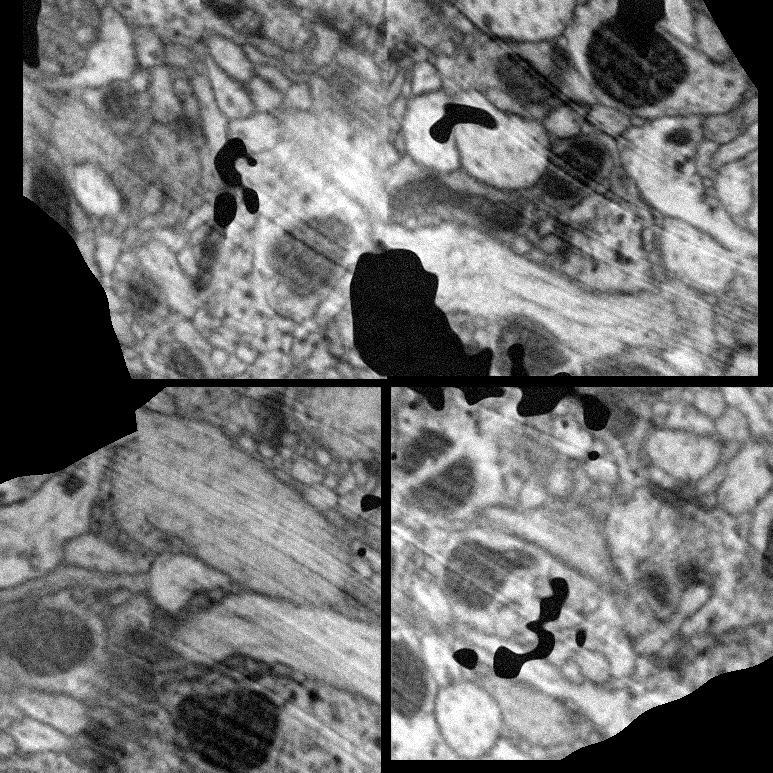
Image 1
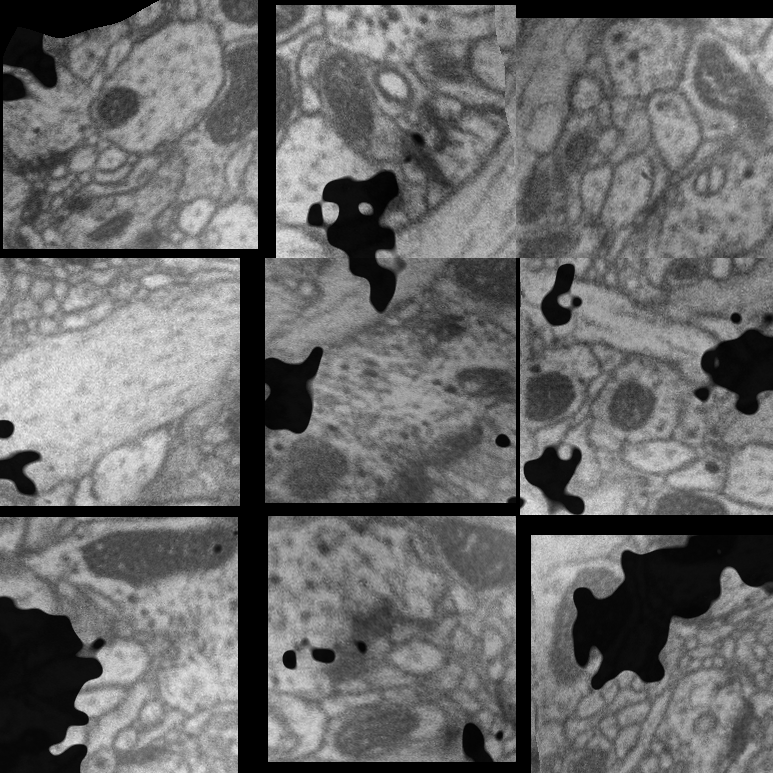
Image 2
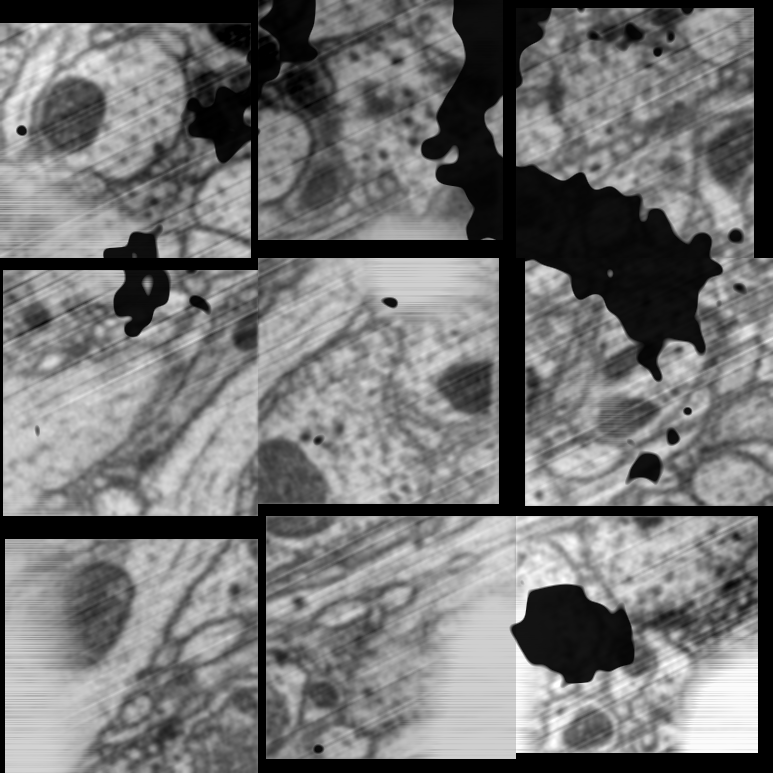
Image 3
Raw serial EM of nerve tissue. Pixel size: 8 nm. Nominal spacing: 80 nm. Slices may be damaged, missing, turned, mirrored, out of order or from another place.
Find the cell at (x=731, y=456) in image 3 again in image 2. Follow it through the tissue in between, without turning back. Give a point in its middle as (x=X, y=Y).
(x=762, y=475)

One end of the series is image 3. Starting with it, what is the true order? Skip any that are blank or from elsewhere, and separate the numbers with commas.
3, 1, 2

